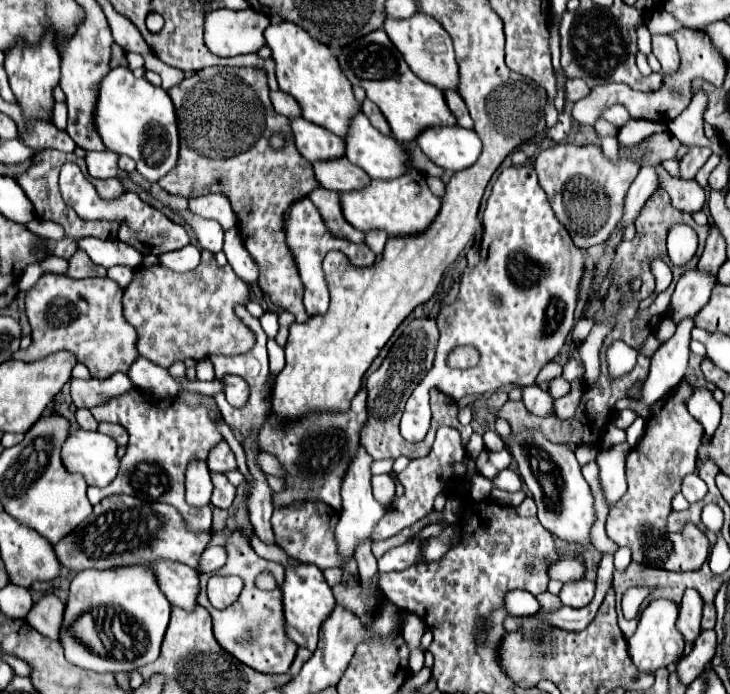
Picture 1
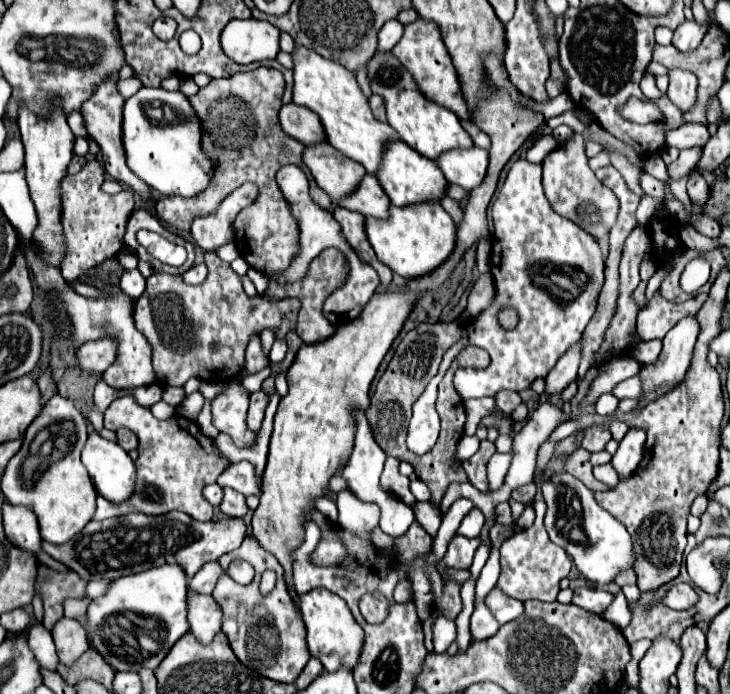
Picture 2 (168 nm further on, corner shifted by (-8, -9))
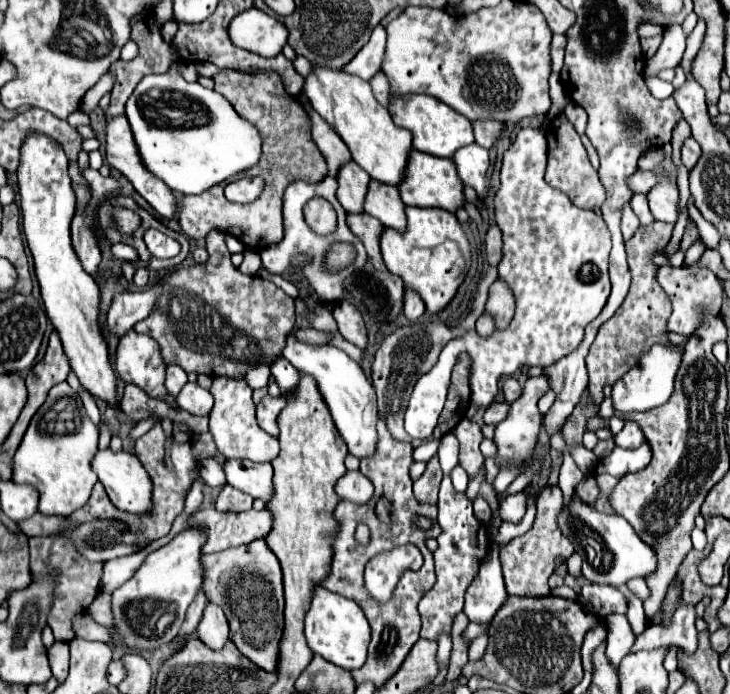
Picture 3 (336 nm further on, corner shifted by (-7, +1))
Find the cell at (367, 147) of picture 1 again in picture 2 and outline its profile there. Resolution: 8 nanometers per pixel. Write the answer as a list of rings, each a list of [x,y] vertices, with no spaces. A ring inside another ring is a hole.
[[[390,140],[388,144],[384,144],[382,162],[376,172],[376,178],[380,180],[380,186],[388,194],[390,202],[396,206],[406,206],[406,204],[424,202],[424,200],[440,200],[448,184],[434,160],[420,156],[416,150],[408,148],[408,144],[404,144],[402,140]]]

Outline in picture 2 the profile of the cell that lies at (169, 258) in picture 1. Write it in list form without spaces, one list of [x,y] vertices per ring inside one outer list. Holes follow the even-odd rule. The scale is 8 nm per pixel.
[[[196,264],[196,266],[192,266],[188,272],[182,274],[182,280],[184,280],[186,284],[200,284],[200,282],[204,282],[206,274],[208,274],[206,264]]]

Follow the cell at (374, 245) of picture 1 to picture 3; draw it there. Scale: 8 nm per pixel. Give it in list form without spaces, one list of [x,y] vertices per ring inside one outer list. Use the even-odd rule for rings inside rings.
[[[407,290],[405,292],[405,312],[403,312],[405,318],[407,320],[417,320],[423,312],[425,312],[425,304],[419,298],[419,294],[415,294],[413,290]]]

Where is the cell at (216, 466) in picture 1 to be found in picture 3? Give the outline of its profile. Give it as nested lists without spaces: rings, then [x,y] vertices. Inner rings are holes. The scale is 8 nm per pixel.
[[[227,460],[225,462],[227,484],[249,494],[251,498],[259,498],[265,504],[273,494],[273,466],[269,462],[257,464],[251,460]]]

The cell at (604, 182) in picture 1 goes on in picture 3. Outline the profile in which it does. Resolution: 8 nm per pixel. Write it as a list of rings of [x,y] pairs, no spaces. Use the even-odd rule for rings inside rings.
[[[559,114],[551,120],[549,128],[545,130],[545,136],[547,136],[547,142],[549,142],[549,164],[547,164],[545,180],[553,188],[559,188],[561,192],[565,192],[575,206],[599,212],[601,202],[605,198],[605,190],[603,190],[603,184],[597,176],[597,170],[591,166],[591,162],[587,158],[587,150],[581,144],[581,138],[575,132],[573,124],[567,120],[565,114]]]

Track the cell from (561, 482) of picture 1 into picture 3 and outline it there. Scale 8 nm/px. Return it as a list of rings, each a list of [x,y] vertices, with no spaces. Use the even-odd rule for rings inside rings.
[[[571,502],[559,516],[561,532],[573,542],[575,552],[583,556],[583,576],[595,584],[623,586],[631,578],[647,578],[657,570],[657,556],[653,548],[635,534],[631,524],[621,516],[605,516],[589,504]]]

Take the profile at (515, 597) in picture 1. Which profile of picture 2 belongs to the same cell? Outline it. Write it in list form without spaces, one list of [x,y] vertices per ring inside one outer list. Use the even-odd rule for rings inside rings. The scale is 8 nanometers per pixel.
[[[496,588],[486,596],[486,606],[490,608],[490,612],[494,614],[494,618],[500,624],[506,624],[506,622],[520,618],[526,610],[524,602],[520,602],[516,598],[508,598],[502,592],[496,592]]]

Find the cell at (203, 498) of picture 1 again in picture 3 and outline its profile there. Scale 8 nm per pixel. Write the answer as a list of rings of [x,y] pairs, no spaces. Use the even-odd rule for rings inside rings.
[[[201,460],[201,462],[199,462],[199,472],[201,472],[201,478],[205,480],[207,486],[221,488],[221,486],[225,484],[223,466],[217,464],[215,460]]]

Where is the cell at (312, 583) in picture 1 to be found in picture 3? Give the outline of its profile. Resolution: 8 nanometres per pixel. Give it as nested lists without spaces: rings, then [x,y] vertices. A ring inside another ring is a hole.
[[[317,588],[311,608],[305,616],[305,622],[307,622],[307,644],[315,654],[323,656],[327,662],[341,666],[345,670],[357,670],[365,664],[371,632],[363,610],[353,600],[341,598],[339,594],[329,592],[325,588]]]

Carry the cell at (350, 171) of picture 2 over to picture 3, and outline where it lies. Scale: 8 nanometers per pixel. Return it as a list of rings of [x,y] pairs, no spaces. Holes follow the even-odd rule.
[[[349,162],[339,170],[337,176],[339,188],[337,188],[337,200],[349,214],[363,214],[363,202],[369,188],[369,174],[363,172],[355,162]]]

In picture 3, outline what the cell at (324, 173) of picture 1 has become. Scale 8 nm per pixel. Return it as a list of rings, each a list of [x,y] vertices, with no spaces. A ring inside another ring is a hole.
[[[371,180],[369,192],[365,198],[365,212],[377,218],[385,228],[393,228],[401,234],[407,228],[405,204],[395,186],[383,186],[381,182]]]

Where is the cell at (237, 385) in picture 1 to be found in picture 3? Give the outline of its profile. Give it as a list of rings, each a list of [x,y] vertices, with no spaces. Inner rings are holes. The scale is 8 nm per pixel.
[[[265,396],[263,400],[261,400],[261,404],[257,406],[257,422],[259,422],[259,426],[267,432],[267,434],[271,434],[271,436],[279,436],[279,428],[277,428],[277,416],[279,416],[279,412],[283,410],[283,406],[285,406],[287,402],[283,400],[283,396],[279,396],[279,398],[273,398],[273,396]]]

